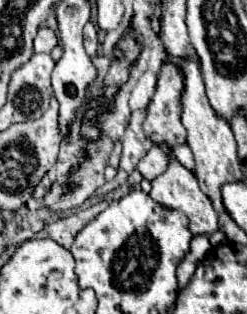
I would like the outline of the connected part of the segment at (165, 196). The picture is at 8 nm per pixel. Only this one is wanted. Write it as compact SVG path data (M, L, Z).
M171 158L167 170L157 176L155 180L151 180L151 192L149 196L159 202L159 204L165 204L169 208L175 208L179 212L183 212L187 218L189 218L189 230L193 234L205 234L205 236L211 236L213 232L219 230L219 224L217 224L217 212L213 208L213 202L209 200L209 196L205 196L205 192L199 188L197 184L197 178L195 178L195 172L185 168L179 160Z

